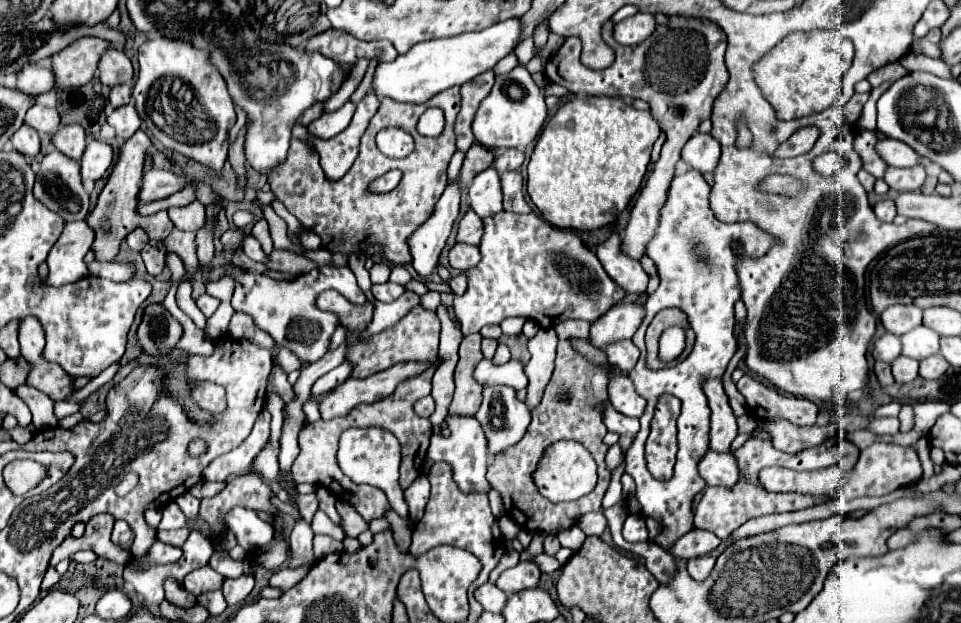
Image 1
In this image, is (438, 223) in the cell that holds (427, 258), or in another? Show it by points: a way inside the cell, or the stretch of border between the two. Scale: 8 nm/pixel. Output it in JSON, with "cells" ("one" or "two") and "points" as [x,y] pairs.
{"cells":"one","points":[[427,252]]}

